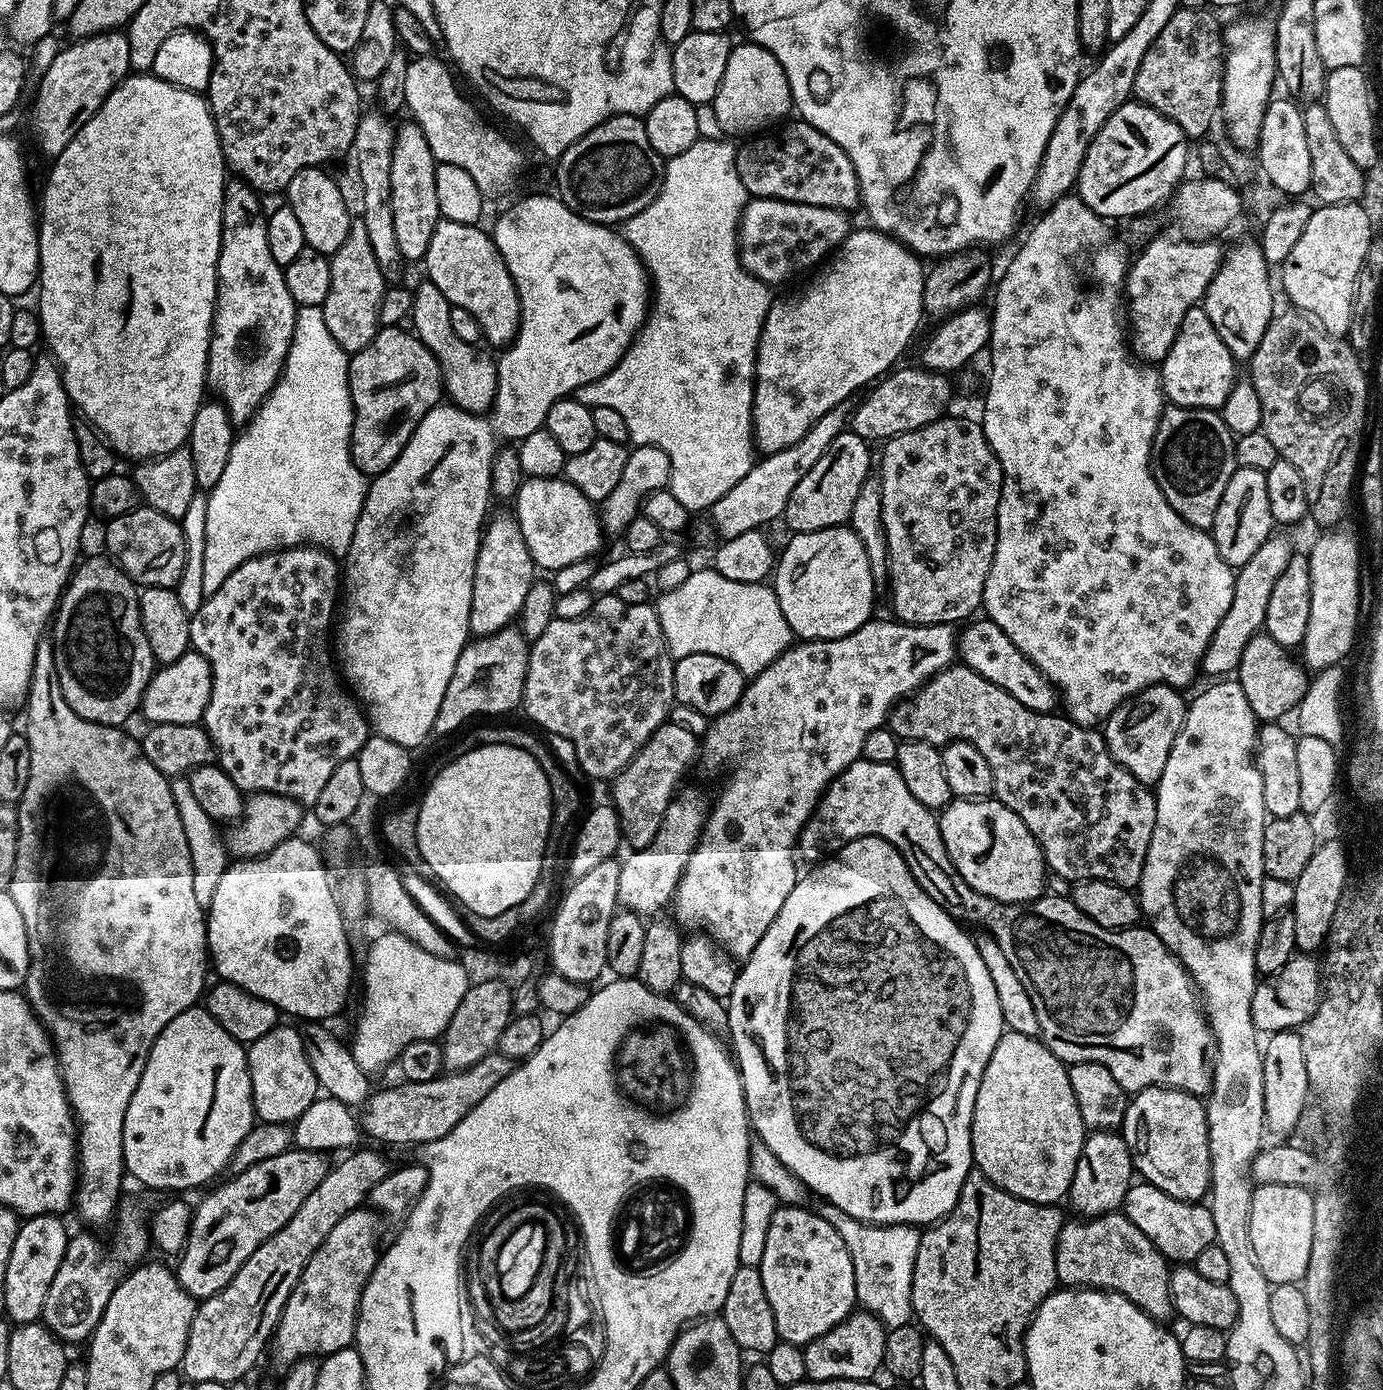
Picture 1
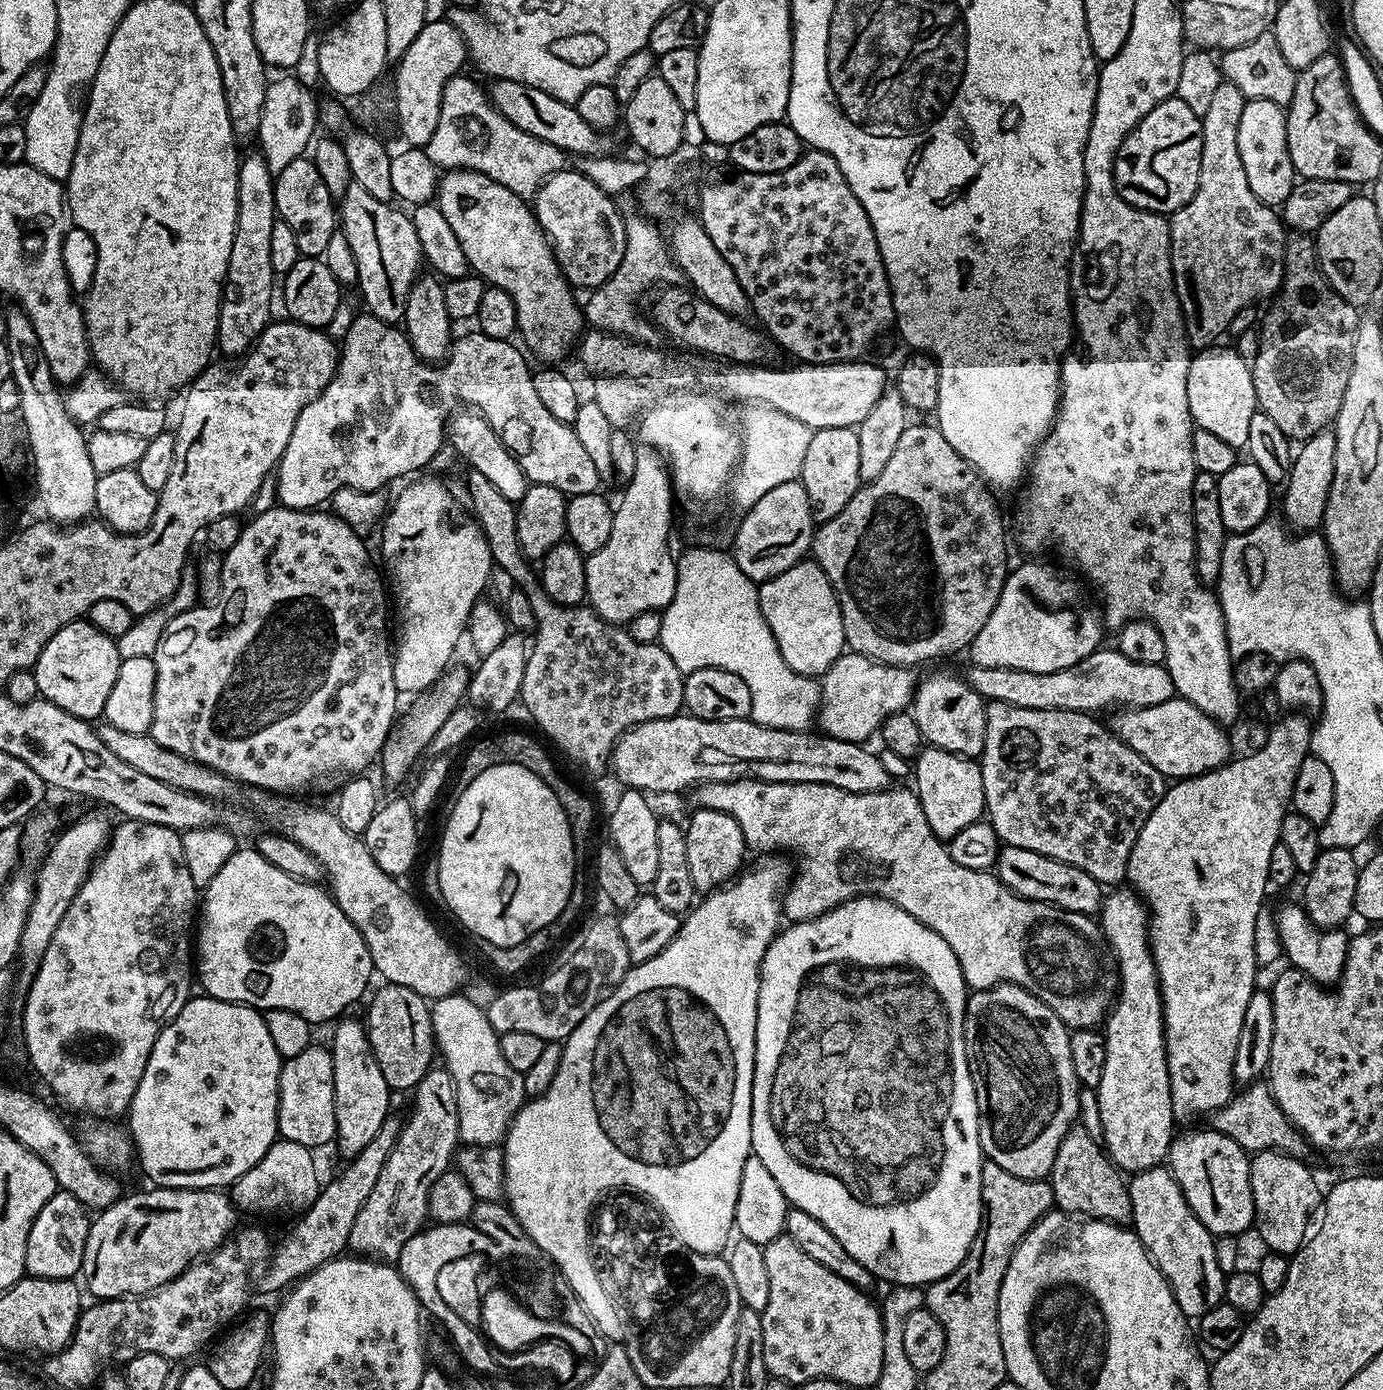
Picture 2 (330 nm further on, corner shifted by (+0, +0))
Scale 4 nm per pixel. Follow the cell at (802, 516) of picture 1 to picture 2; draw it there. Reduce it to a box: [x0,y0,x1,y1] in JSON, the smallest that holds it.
[799,428,862,522]

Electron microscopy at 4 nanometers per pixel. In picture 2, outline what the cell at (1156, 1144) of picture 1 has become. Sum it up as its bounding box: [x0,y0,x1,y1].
[1166,1130,1256,1237]

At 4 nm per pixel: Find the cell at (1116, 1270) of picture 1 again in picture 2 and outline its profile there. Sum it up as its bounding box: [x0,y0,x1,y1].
[1050,1126,1132,1222]

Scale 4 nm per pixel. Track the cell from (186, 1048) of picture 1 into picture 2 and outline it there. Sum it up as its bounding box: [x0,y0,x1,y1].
[126,994,282,1190]

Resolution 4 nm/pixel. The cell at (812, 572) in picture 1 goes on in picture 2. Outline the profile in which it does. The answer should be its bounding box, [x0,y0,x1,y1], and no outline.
[759,558,846,677]

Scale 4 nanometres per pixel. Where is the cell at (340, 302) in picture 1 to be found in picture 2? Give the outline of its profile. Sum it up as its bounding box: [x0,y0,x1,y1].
[338,182,422,326]

